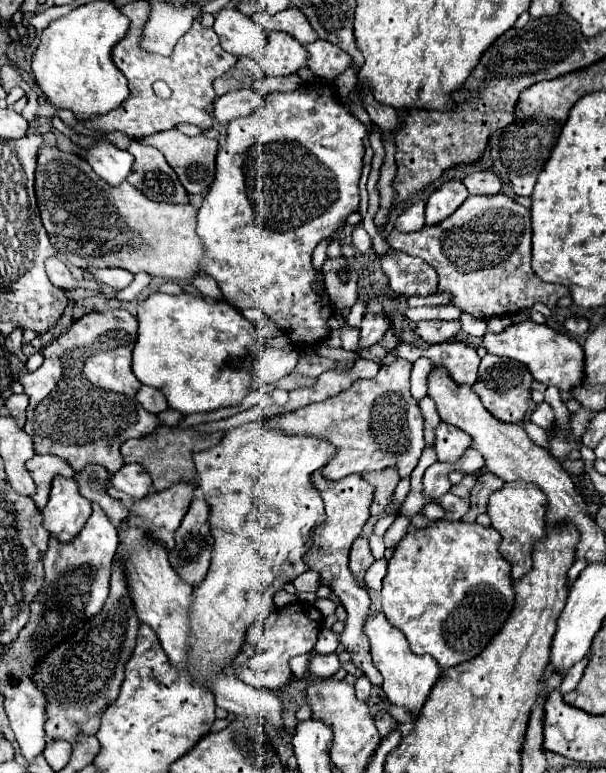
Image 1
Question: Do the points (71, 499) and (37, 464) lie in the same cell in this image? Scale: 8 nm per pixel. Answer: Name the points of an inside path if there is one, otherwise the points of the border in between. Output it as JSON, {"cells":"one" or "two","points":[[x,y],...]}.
{"cells":"two","points":[[41,511],[45,508],[45,505],[48,503],[50,492],[52,489],[53,479],[59,475],[68,478],[74,478]]}

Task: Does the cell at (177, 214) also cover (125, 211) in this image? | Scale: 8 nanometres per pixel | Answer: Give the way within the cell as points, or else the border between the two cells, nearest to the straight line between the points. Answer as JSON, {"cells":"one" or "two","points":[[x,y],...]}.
{"cells":"one","points":[[151,211]]}

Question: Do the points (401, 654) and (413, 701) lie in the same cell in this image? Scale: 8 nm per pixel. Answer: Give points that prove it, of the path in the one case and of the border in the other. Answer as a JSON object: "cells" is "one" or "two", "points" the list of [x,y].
{"cells":"one","points":[[413,700]]}

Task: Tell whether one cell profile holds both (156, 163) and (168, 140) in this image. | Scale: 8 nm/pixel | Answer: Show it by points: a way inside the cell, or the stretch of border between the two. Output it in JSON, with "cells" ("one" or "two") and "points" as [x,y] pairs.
{"cells":"two","points":[[140,141],[163,152],[165,159],[175,170],[181,185],[187,190],[189,195]]}

